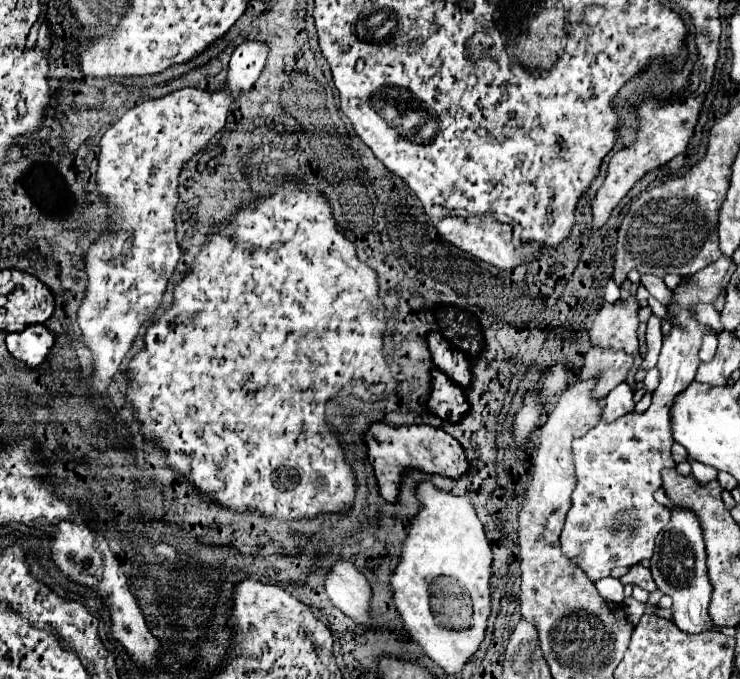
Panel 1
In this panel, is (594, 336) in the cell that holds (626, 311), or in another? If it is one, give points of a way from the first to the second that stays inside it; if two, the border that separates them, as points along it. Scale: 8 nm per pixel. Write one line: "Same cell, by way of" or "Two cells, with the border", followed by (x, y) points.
Same cell, by way of (605, 323)

